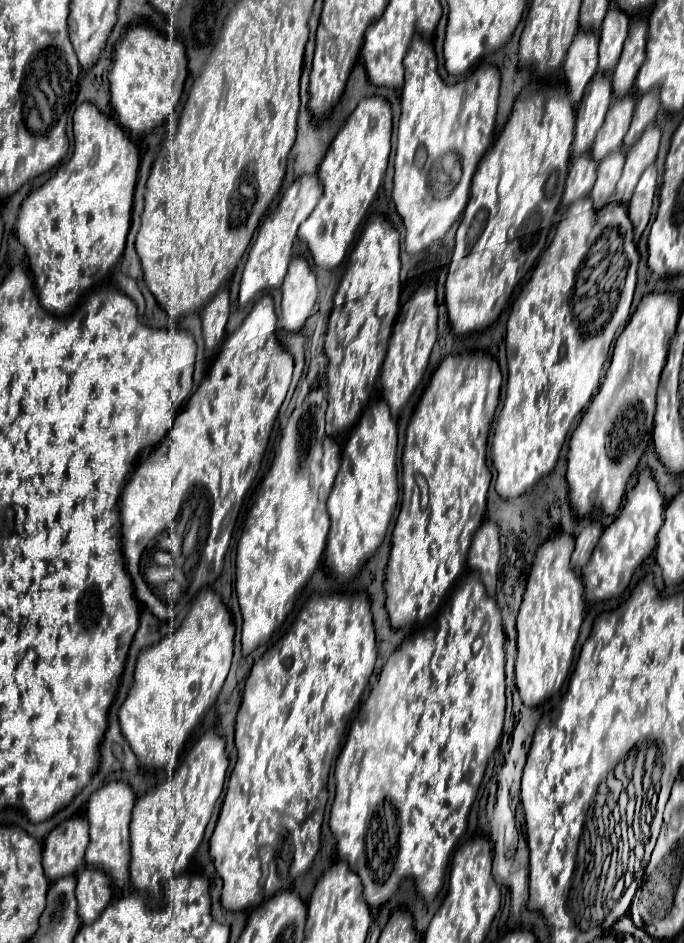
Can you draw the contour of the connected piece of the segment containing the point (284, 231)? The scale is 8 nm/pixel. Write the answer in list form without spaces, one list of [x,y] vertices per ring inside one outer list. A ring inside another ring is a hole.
[[[300,176],[282,196],[278,208],[274,212],[270,212],[264,222],[258,228],[258,238],[254,242],[254,246],[248,252],[248,260],[244,266],[244,274],[242,274],[242,282],[240,282],[240,306],[246,308],[248,302],[262,290],[268,288],[280,288],[288,270],[288,264],[292,260],[292,244],[298,232],[298,226],[312,214],[318,198],[320,198],[320,182],[318,176]]]

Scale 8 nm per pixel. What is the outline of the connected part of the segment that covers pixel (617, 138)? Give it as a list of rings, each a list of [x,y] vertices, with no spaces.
[[[632,94],[624,96],[624,100],[614,100],[608,110],[608,120],[604,128],[600,128],[600,136],[596,136],[596,144],[592,148],[592,158],[600,162],[608,152],[616,152],[622,148],[622,138],[628,132],[628,124],[632,122],[632,112],[636,106],[636,98]]]

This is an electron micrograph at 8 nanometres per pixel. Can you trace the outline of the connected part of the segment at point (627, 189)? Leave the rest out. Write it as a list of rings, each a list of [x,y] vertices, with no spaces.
[[[650,124],[644,130],[644,136],[628,150],[626,156],[626,164],[624,164],[624,172],[622,178],[616,186],[616,198],[622,204],[628,204],[628,200],[632,198],[632,192],[642,176],[642,172],[656,162],[656,154],[658,154],[658,144],[660,144],[660,128],[656,124]]]

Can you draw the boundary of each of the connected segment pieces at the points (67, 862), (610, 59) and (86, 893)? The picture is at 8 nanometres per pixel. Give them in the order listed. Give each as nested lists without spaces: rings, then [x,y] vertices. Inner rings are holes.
[[[74,816],[56,826],[44,840],[42,864],[48,880],[56,882],[64,876],[74,876],[84,866],[88,842],[88,822],[84,818]]]
[[[612,6],[604,18],[602,30],[600,30],[600,64],[598,72],[614,72],[622,44],[628,34],[630,18],[616,6]]]
[[[84,866],[76,874],[76,900],[78,900],[78,918],[80,924],[90,924],[104,912],[112,898],[112,886],[104,872]]]

